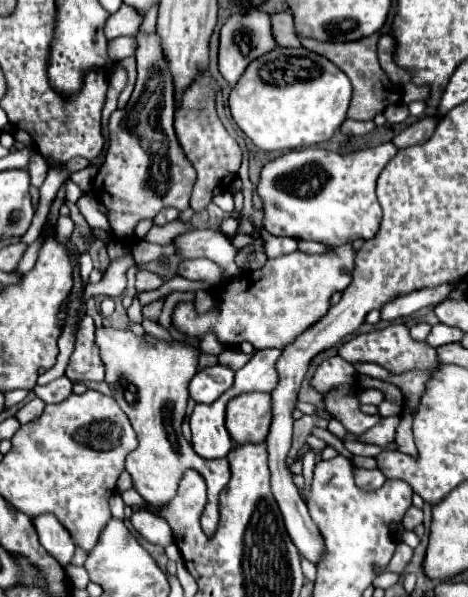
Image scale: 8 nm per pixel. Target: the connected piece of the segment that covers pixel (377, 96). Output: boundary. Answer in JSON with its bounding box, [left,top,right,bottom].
[302,34,402,120]

